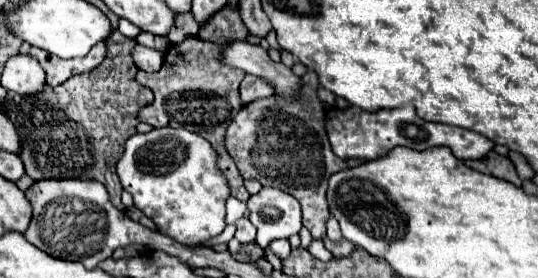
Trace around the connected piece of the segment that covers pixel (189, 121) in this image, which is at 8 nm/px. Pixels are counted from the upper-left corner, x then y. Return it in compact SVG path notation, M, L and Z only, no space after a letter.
M187 38L185 42L171 46L165 54L165 62L159 72L155 74L147 74L143 70L137 72L137 82L153 90L155 94L155 100L149 106L141 108L137 118L139 122L151 124L153 128L165 128L165 126L185 128L209 140L209 144L217 152L217 166L221 168L223 176L229 182L231 196L239 200L247 200L249 192L245 190L243 178L237 172L233 158L227 156L225 144L223 144L227 126L233 122L233 118L241 110L239 84L245 78L245 72L225 66L221 62L221 56L223 52L219 46L203 42L201 38Z

